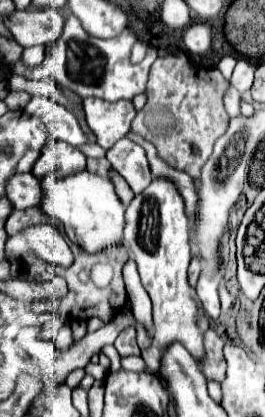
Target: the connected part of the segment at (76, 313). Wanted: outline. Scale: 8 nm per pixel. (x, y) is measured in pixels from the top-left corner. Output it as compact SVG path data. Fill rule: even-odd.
M69 241L69 247L73 251L73 263L69 267L59 267L59 265L51 265L45 263L43 259L37 259L33 255L27 257L25 265L27 271L33 273L33 283L41 283L41 277L51 277L51 275L59 275L67 281L67 295L61 299L61 309L67 311L73 319L91 319L91 317L99 317L101 321L109 321L127 301L127 293L125 293L125 285L123 285L123 265L129 261L129 249L121 243L115 247L107 247L103 251L99 251L97 255L87 255L85 251L81 251L75 243Z

